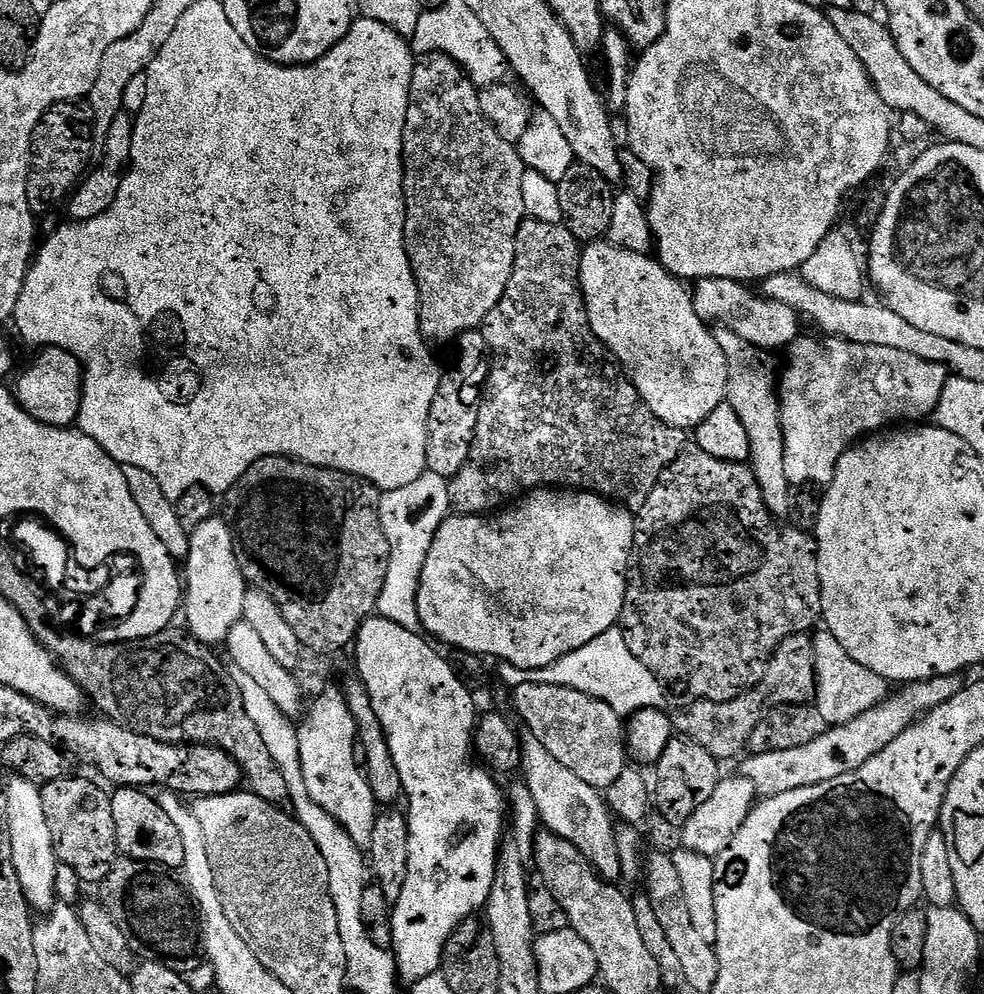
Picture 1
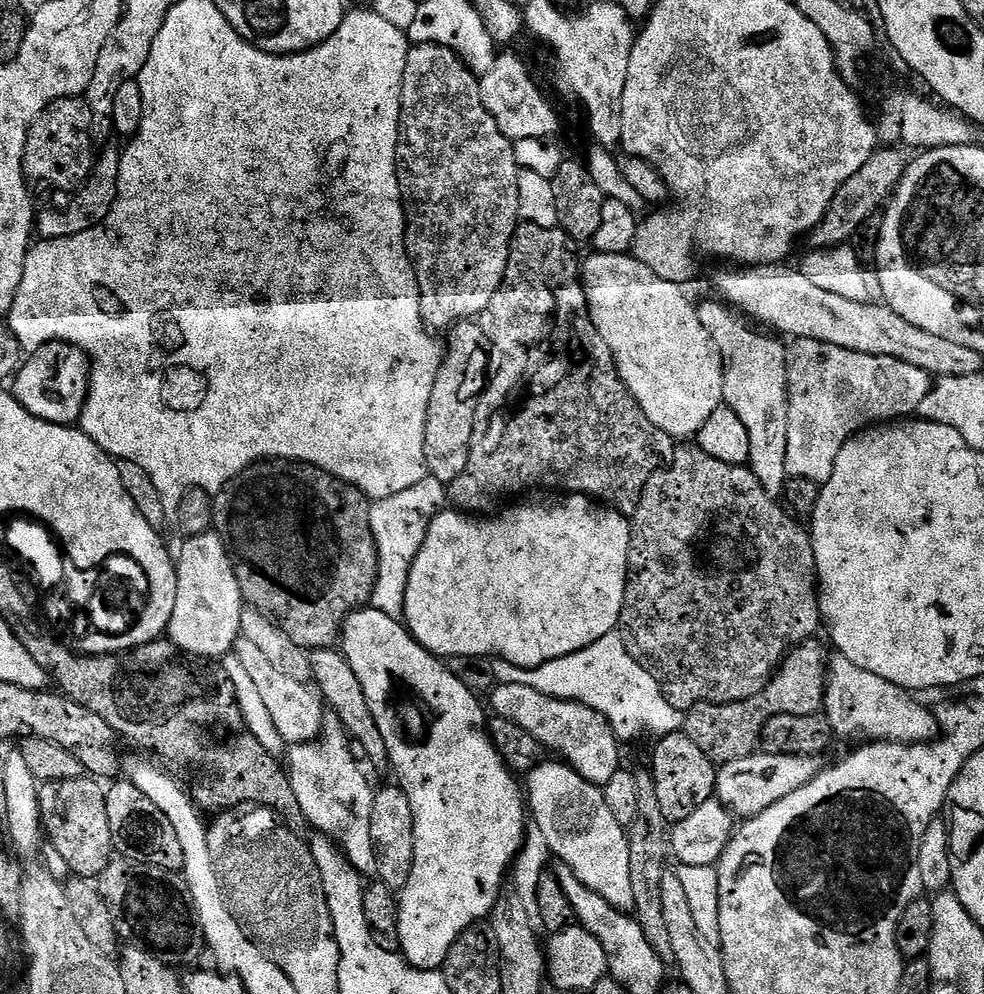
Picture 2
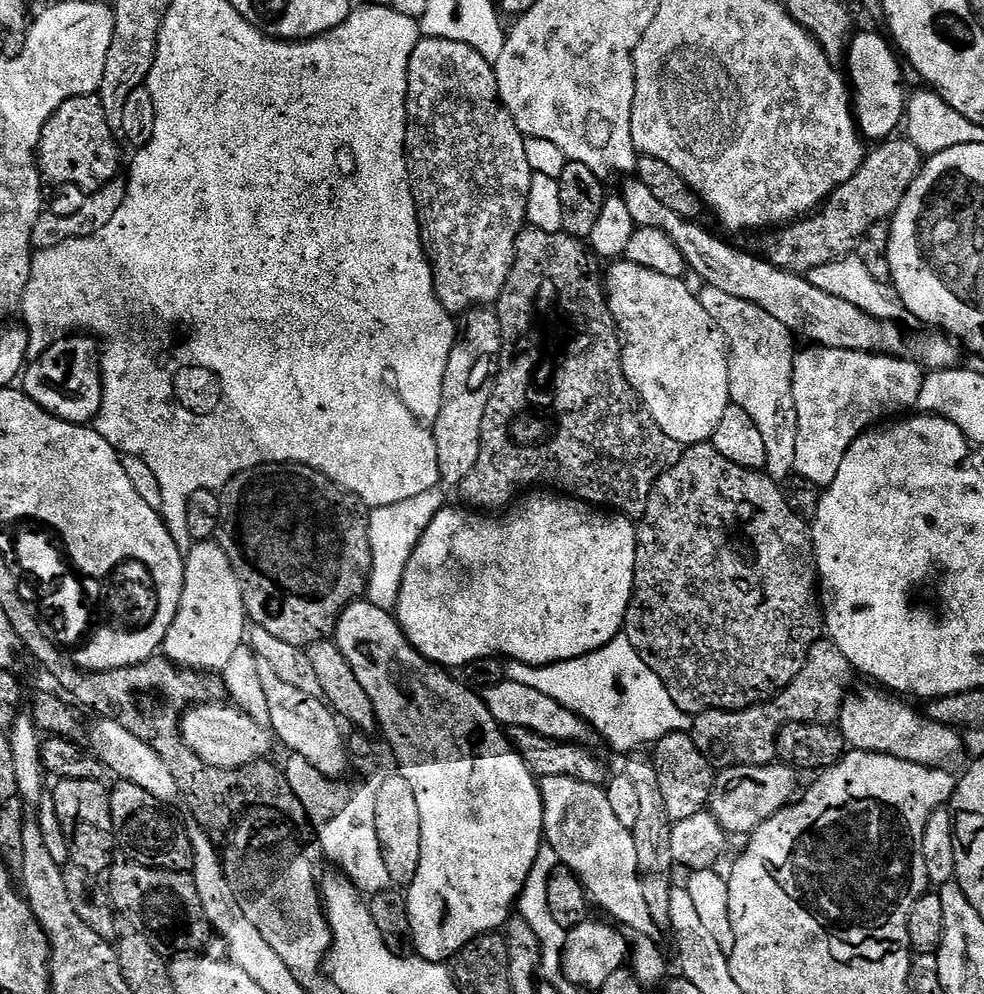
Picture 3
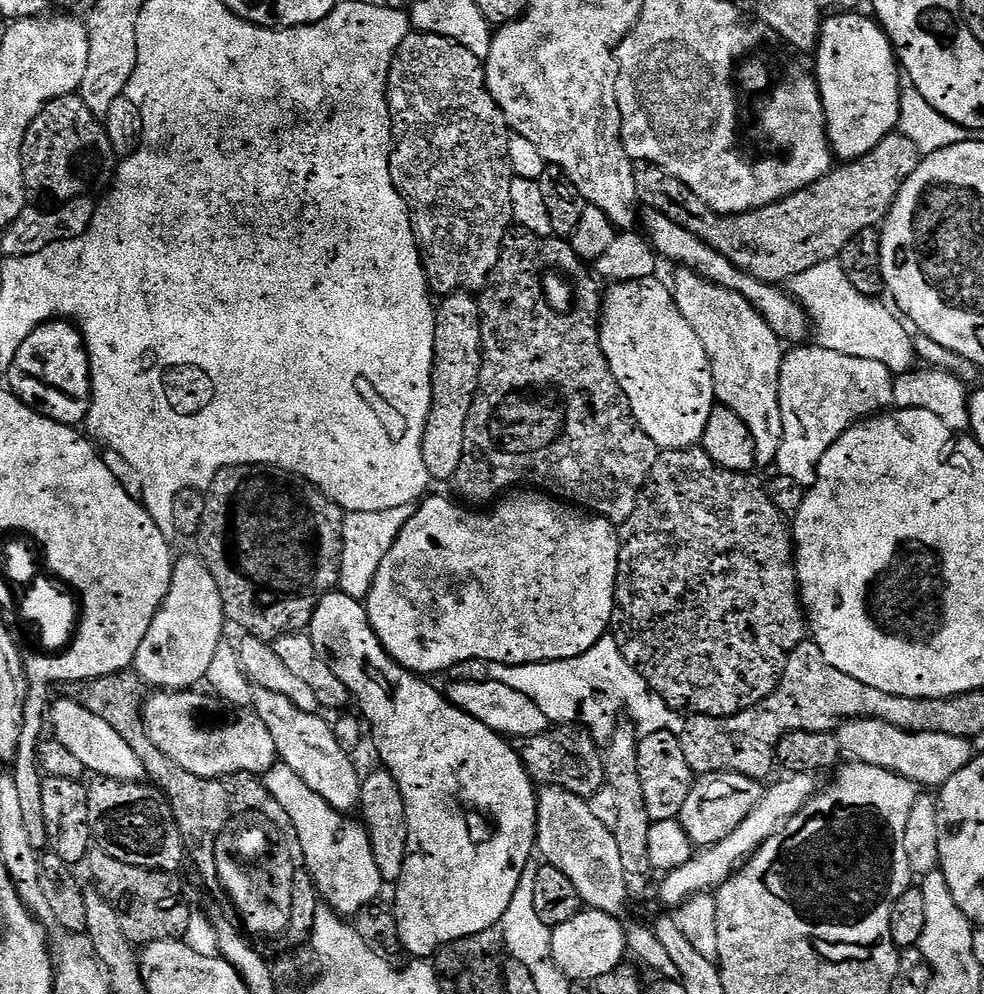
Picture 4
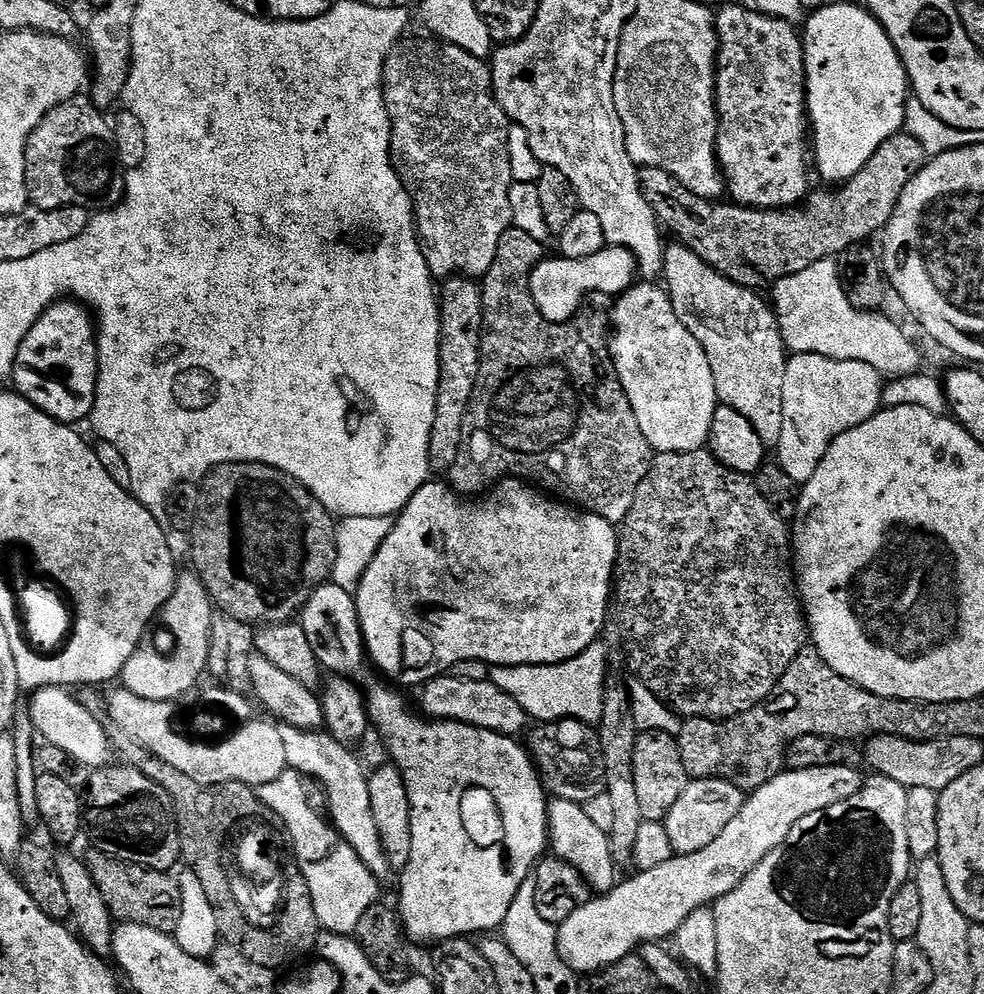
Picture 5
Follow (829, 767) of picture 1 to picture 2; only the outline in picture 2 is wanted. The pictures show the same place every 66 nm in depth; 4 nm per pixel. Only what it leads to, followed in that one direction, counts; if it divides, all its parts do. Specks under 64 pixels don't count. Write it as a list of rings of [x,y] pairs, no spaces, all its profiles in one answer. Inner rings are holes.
[[[769,752],[738,758],[719,765],[715,795],[733,817],[751,818],[786,798],[786,794],[794,794],[794,790],[806,786],[822,771],[821,765],[816,763],[811,756],[775,756]]]

